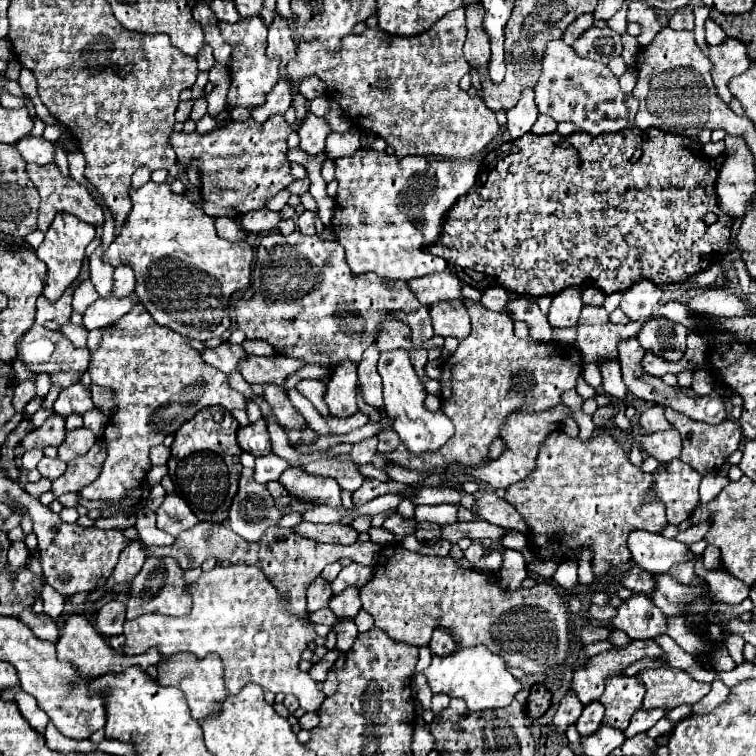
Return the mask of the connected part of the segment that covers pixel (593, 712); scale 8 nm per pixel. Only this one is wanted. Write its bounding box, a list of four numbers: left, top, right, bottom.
[576,701,604,737]

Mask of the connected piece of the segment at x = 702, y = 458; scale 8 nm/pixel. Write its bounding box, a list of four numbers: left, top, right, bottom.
[666,409,742,475]

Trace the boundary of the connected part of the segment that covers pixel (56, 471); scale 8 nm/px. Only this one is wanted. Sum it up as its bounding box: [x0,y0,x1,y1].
[38,457,66,479]

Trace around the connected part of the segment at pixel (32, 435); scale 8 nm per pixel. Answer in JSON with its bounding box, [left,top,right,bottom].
[20,413,66,451]

